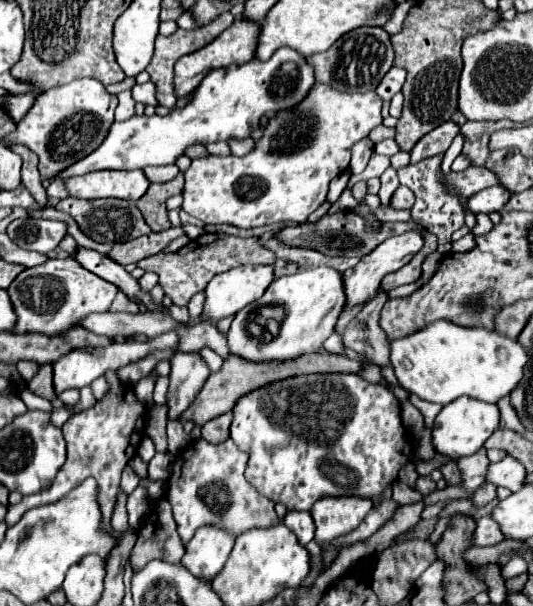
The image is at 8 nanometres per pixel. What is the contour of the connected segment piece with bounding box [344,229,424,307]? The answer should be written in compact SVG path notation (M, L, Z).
M420 229L390 237L386 241L382 241L374 251L370 251L370 255L364 255L360 259L360 263L348 271L344 271L344 287L346 287L346 305L358 305L358 303L368 303L376 291L380 289L380 281L384 275L388 275L390 271L398 271L400 267L404 267L424 245L424 235Z

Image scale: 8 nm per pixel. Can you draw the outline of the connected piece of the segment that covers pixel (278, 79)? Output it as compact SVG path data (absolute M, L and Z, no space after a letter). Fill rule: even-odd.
M290 47L278 49L268 61L252 59L242 65L230 65L210 71L200 87L194 91L194 99L184 109L172 109L166 116L134 115L126 121L116 121L110 127L110 135L104 139L98 151L92 151L78 163L60 171L54 179L70 179L90 171L135 170L148 165L174 163L186 147L194 143L228 141L230 137L244 139L258 127L268 109L290 109L298 105L314 85L314 69L308 67L304 55Z

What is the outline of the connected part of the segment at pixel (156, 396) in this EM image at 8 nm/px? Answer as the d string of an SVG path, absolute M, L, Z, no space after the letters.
M164 376L157 379L154 386L153 399L155 405L166 405L169 377Z

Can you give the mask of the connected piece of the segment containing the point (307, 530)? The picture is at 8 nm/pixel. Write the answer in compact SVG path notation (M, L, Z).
M288 511L284 517L284 525L298 537L302 545L314 539L314 521L308 511Z

